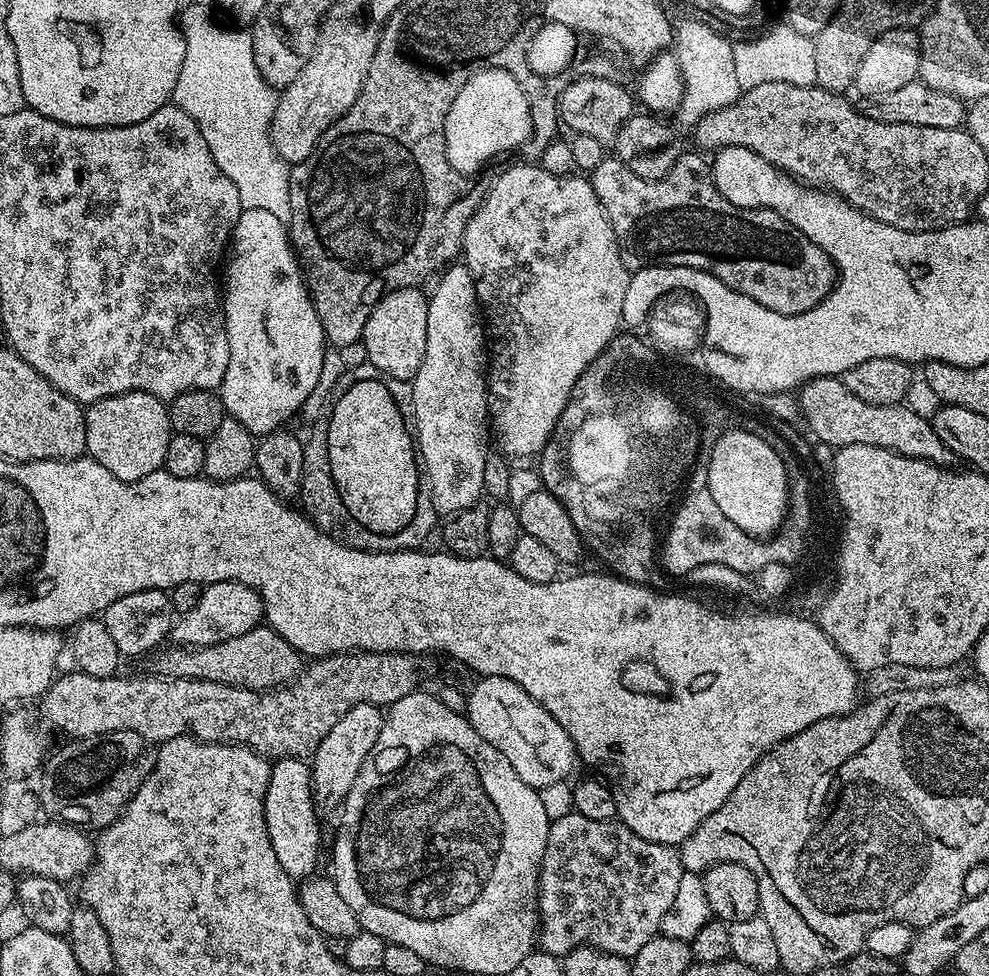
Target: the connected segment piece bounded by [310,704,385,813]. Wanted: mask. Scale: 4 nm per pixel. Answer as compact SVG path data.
M375 704L350 706L350 710L342 714L342 718L330 730L330 734L322 738L315 756L310 760L312 795L321 813L335 813L343 805L344 799L350 794L350 786L354 786L354 778L358 778L358 770L362 770L366 758L378 742L384 717L385 713Z

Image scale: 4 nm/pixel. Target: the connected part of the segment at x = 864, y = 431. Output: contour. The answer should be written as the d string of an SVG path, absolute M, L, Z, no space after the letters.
M819 376L806 381L799 389L798 401L803 423L808 423L809 430L822 443L829 444L829 449L878 446L931 464L948 466L953 463L950 446L934 434L931 420L922 418L922 414L914 414L914 410L910 410L905 403L874 406L874 402L862 402L862 398L846 390L843 379L834 376Z

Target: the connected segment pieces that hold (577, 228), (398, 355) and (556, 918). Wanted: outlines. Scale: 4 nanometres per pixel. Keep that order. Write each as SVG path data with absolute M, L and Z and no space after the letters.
M532 162L532 164L516 164L513 168L508 168L484 193L484 200L478 206L478 210L470 218L470 222L466 226L466 234L464 235L464 246L462 249L462 262L470 270L470 274L474 278L474 286L476 287L476 301L480 303L480 310L483 319L486 321L486 336L490 341L490 363L486 368L486 375L488 377L488 414L490 417L490 428L494 433L494 440L498 445L499 451L505 457L513 458L512 456L532 456L539 454L543 447L546 446L547 440L554 430L555 423L558 422L559 415L562 410L566 409L567 400L570 398L571 391L574 390L575 383L578 382L582 370L586 370L586 366L590 366L590 362L594 362L594 358L598 358L598 354L602 354L604 347L611 341L622 328L622 302L626 298L626 286L628 285L628 277L630 275L628 268L624 265L624 259L620 256L620 247L616 241L616 235L612 229L612 223L608 220L608 215L604 212L602 202L598 202L598 194L594 194L594 186L591 179L585 178L580 174L573 174L570 176L559 176L558 174L550 174L546 169L541 168L539 163Z
M419 287L394 290L383 296L366 318L362 337L363 355L377 367L381 377L413 381L418 370L422 370L422 358L426 358L428 296L420 291Z
M575 810L566 814L566 818L558 818L551 821L548 826L548 841L546 850L542 854L540 863L540 882L536 893L536 910L540 914L538 925L538 948L541 952L549 952L555 956L563 958L567 952L575 948L591 946L599 948L601 952L609 952L615 956L631 958L650 942L653 936L660 930L662 918L666 918L666 910L670 910L670 905L674 902L674 893L678 890L678 882L682 882L685 870L680 861L679 851L671 844L659 844L650 842L646 838L638 838L634 830L630 830L625 824L620 823L619 819L607 820L606 822L594 822L594 818L586 818L578 814Z

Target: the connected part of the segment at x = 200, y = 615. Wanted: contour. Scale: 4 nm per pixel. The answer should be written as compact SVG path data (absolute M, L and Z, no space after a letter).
M236 580L214 582L201 591L198 606L183 613L178 622L173 623L170 636L180 646L214 646L218 642L226 642L226 638L238 638L238 634L246 634L261 623L263 615L264 604L253 588Z

